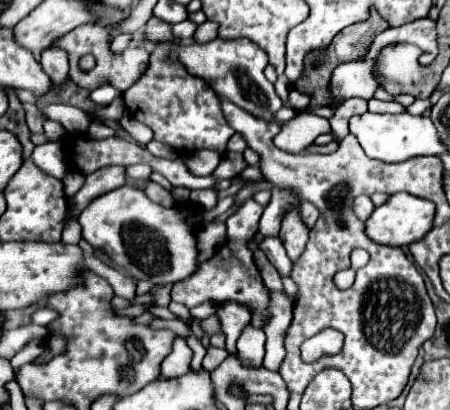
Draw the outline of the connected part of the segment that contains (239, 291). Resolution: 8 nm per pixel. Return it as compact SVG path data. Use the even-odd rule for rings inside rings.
M255 199L245 201L225 221L225 225L227 225L227 243L211 259L203 261L199 271L193 277L187 277L187 279L175 283L173 289L171 289L171 299L177 301L177 303L187 305L189 309L195 307L195 305L201 305L205 301L213 301L217 305L227 303L227 301L235 301L235 303L249 309L251 325L261 329L269 319L267 307L269 307L269 301L271 301L271 291L265 287L265 283L261 279L261 273L259 273L259 269L253 261L253 251L249 249L249 241L259 229L261 213L263 213L263 207Z

